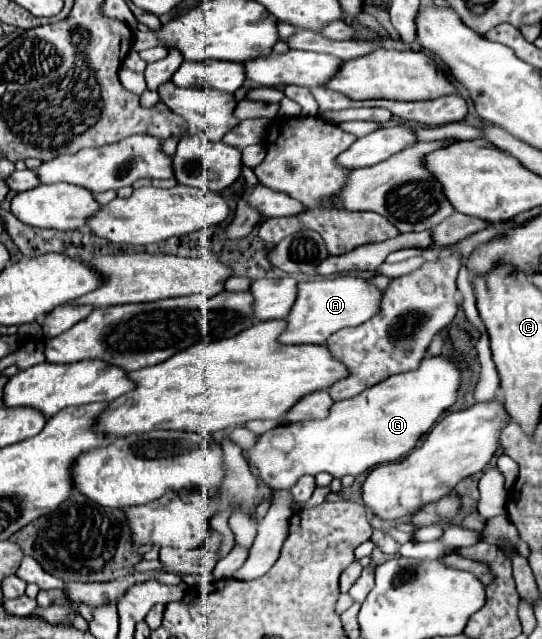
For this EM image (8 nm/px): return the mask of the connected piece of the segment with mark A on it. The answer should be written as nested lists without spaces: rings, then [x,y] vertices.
[[[340,275],[330,279],[318,279],[298,285],[298,299],[286,317],[288,327],[280,335],[282,343],[298,345],[298,343],[326,343],[326,339],[344,329],[344,327],[358,327],[370,317],[380,311],[382,291],[376,289],[368,279],[358,275]]]

